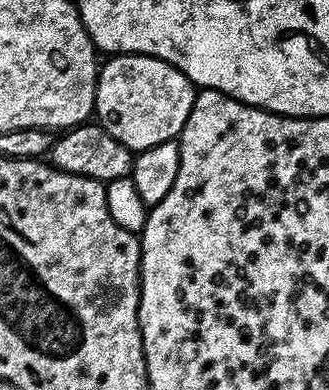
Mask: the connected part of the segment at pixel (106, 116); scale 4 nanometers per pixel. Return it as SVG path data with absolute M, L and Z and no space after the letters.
M117 53L106 59L109 60L106 63L104 60L97 72L95 119L99 126L107 133L111 133L115 141L127 145L134 153L151 149L168 139L177 139L193 108L195 98L193 82L179 69L150 55Z

